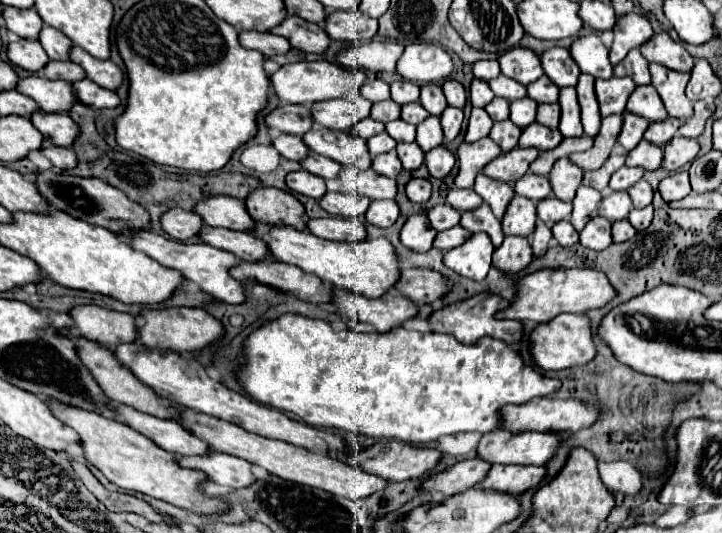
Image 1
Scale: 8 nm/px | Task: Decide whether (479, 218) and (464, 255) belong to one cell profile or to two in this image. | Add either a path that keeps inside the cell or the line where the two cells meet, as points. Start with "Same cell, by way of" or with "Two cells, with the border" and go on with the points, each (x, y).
Two cells, with the border (471, 234), (479, 232), (487, 233), (490, 236), (492, 245), (494, 245), (495, 248)

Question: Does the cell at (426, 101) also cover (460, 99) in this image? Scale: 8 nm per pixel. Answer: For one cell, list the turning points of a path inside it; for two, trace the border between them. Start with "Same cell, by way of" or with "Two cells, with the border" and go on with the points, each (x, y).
Two cells, with the border (441, 84), (442, 91), (446, 96), (448, 105)

